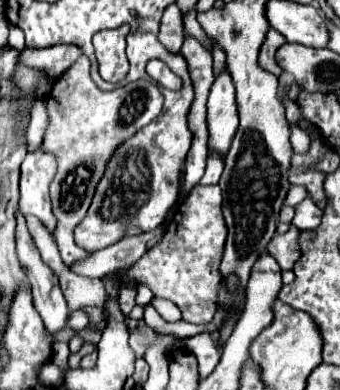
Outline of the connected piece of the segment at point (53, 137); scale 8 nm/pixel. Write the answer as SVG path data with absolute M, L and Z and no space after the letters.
M82 55L72 67L68 67L52 85L46 97L48 127L42 139L42 151L58 159L58 171L50 183L52 209L58 217L56 243L62 261L70 267L76 261L86 259L90 253L74 243L74 227L84 219L90 207L94 187L102 177L106 159L114 153L118 143L132 137L144 125L154 121L162 113L164 97L156 83L134 81L114 91L100 91L90 75L90 61Z

